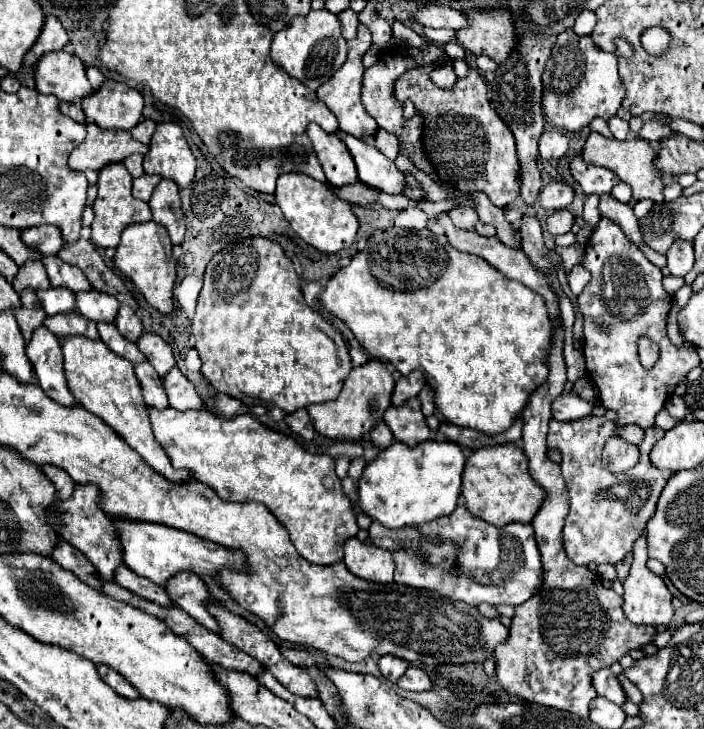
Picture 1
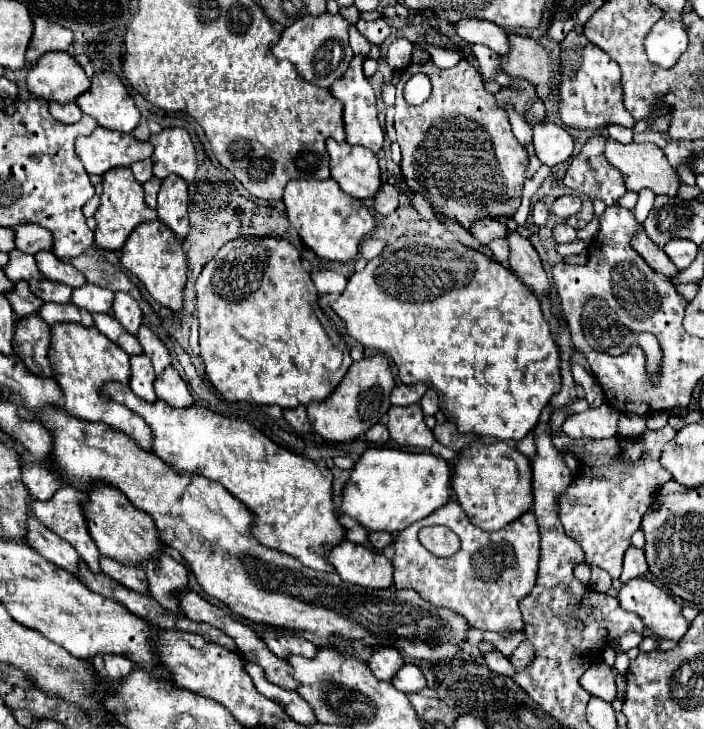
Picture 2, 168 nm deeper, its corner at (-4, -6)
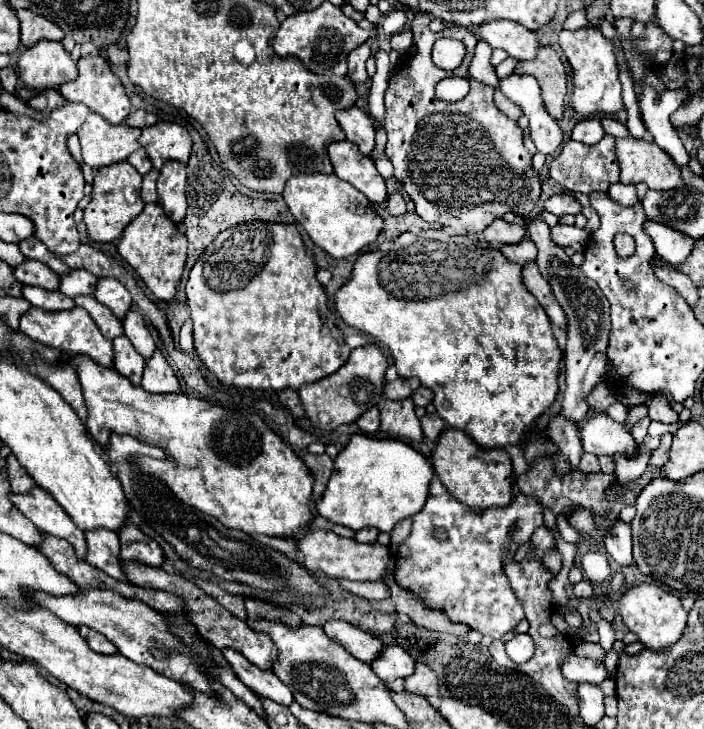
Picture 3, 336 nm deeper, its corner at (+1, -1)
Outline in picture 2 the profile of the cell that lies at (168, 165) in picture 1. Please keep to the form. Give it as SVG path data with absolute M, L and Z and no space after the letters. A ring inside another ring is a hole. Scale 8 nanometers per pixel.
M181 127L163 129L161 133L151 135L153 151L153 175L165 179L167 175L175 173L185 181L193 181L197 171L197 157L195 147L189 133Z

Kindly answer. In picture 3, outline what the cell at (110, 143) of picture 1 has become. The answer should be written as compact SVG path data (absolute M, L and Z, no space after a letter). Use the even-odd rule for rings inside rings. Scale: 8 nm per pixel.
M90 112L84 126L80 126L78 138L82 144L82 158L92 170L124 162L140 148L138 128L126 124L112 126L94 112Z

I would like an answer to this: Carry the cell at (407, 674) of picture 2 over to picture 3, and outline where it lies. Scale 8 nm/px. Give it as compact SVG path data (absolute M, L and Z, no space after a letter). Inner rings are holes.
M388 644L380 658L372 662L372 670L380 676L380 680L394 682L396 678L408 678L416 670L416 662L410 658L410 654L398 646L398 644Z

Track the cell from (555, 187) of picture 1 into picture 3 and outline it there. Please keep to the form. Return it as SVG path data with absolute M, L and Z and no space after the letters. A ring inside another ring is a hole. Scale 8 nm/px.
M556 194L544 202L544 210L556 216L564 216L564 214L578 214L582 206L572 194Z

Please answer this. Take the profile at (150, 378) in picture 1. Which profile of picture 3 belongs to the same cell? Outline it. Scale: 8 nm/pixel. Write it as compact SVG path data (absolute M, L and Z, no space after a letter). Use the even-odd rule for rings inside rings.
M118 336L114 340L114 368L126 376L132 384L140 384L146 360L132 348L132 342L126 336Z

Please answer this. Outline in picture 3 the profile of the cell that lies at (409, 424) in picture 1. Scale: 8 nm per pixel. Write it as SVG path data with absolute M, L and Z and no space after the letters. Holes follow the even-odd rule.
M386 400L384 408L380 410L380 430L398 440L412 440L420 442L424 438L420 420L414 414L414 402L408 400Z

